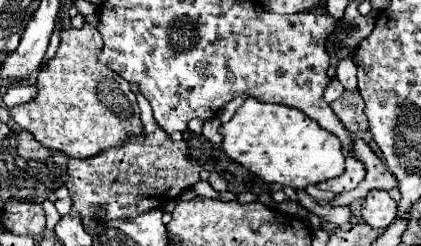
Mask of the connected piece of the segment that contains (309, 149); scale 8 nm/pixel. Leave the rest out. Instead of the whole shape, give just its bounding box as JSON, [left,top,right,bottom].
[221,98,345,190]

